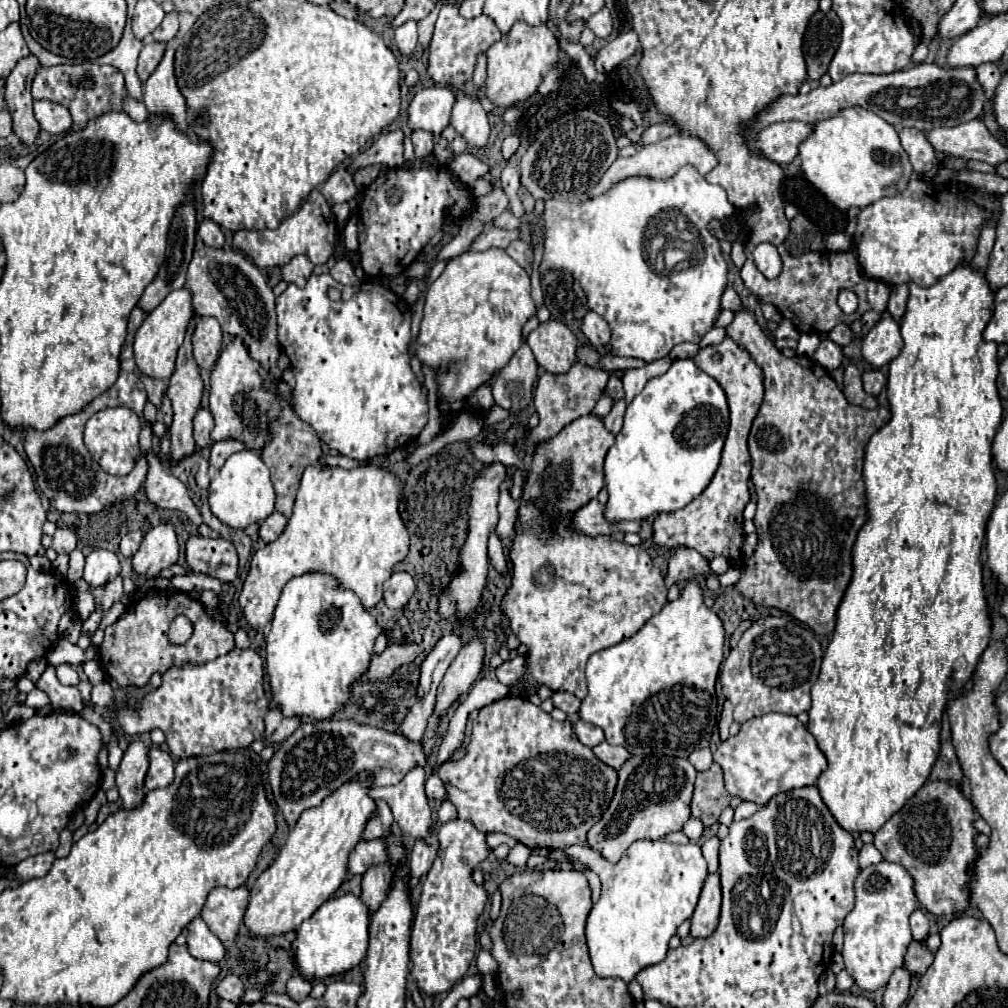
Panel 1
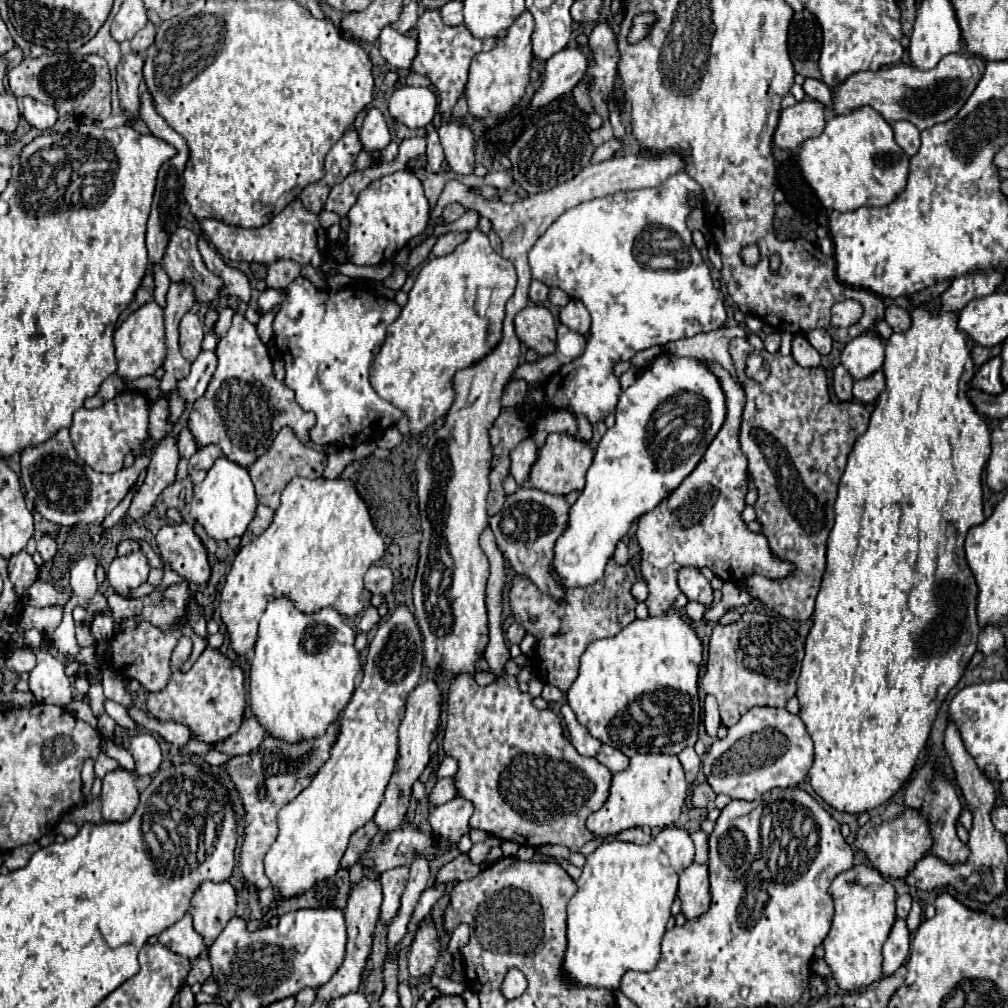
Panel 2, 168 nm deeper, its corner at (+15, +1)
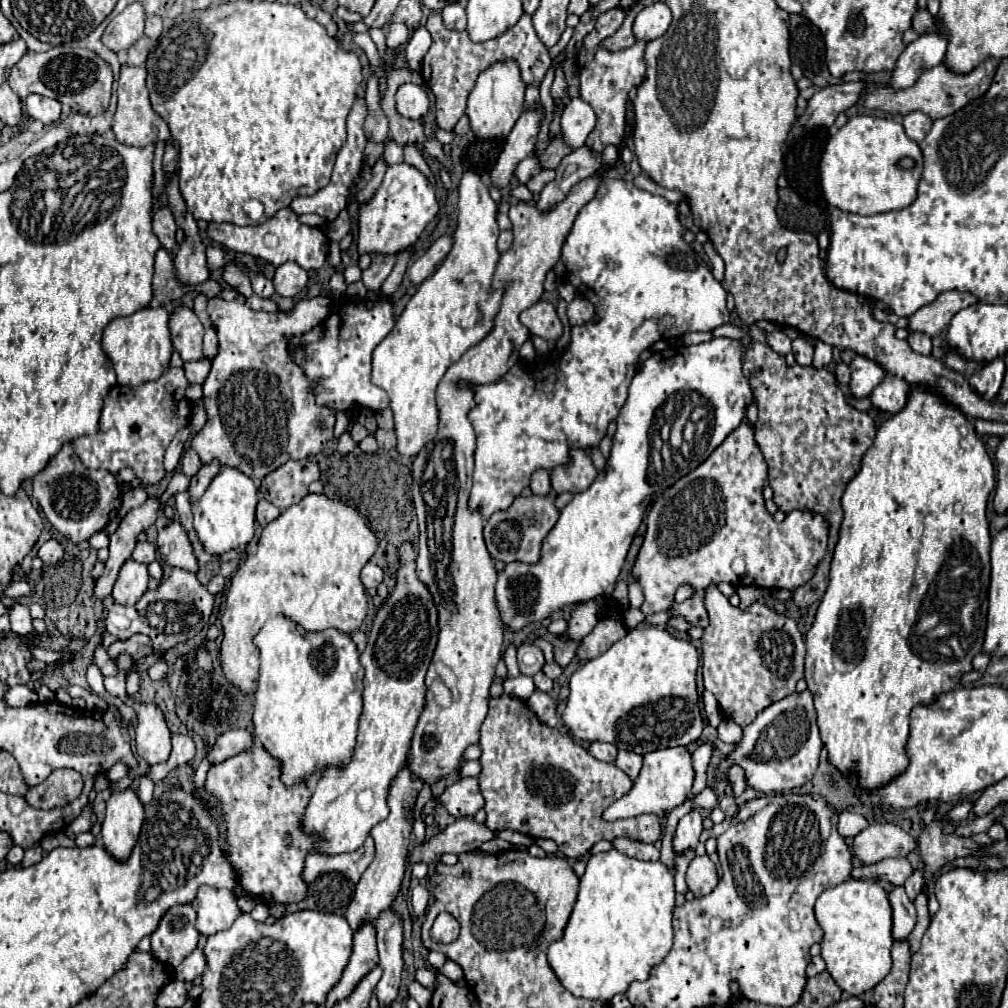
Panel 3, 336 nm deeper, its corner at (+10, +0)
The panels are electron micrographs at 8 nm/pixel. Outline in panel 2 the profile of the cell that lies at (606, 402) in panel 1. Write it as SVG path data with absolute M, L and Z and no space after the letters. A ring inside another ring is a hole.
M578 414L576 416L576 422L578 422L578 436L584 442L590 442L590 438L592 438L592 424L588 422L588 418L584 414Z

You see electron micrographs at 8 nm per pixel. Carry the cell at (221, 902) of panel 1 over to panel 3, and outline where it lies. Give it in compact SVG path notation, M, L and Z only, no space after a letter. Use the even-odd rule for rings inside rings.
M207 885L197 889L193 907L197 911L197 931L201 935L213 935L231 927L231 923L241 913L237 907L237 899L231 891Z

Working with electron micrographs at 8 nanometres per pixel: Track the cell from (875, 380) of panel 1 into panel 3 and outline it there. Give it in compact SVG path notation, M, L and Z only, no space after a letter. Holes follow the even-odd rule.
M885 375L885 379L871 393L871 401L875 407L887 413L897 413L907 405L911 385L893 375Z

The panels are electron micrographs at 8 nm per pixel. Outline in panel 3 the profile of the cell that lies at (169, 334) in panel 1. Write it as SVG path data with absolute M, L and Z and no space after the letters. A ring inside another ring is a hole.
M163 307L139 309L133 315L113 319L103 331L103 351L109 357L119 385L141 385L159 379L169 369L173 353L169 337L169 313Z

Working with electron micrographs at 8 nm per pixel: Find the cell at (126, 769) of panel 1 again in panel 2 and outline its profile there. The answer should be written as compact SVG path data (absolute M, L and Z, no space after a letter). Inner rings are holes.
M116 768L102 778L102 816L108 822L122 822L130 818L138 806L138 790L134 784L134 774Z

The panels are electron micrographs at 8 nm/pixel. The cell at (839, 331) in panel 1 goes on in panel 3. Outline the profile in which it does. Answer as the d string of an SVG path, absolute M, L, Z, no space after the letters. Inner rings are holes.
M817 341L817 343L815 343L815 357L813 357L811 367L815 367L815 369L827 367L829 361L831 361L831 349L833 349L831 345L827 345L827 343L823 343L823 341Z

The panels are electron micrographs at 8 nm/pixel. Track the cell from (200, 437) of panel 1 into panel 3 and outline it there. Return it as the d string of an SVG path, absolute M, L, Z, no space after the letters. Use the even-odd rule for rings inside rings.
M187 447L185 453L183 453L183 459L181 459L181 471L183 471L187 477L193 477L199 469L201 469L201 459L199 459L199 455L197 455L191 447Z

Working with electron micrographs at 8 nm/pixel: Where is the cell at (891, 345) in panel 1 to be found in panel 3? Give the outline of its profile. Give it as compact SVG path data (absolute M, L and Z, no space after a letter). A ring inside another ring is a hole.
M855 355L853 363L849 365L851 367L851 381L849 381L849 387L851 387L851 395L855 399L861 399L861 397L869 397L871 391L883 381L885 377L885 371L881 369L881 365L873 363L871 359L865 359L861 355Z

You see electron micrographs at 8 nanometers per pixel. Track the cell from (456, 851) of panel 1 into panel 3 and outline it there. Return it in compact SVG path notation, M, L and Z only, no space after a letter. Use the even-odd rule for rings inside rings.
M461 777L455 783L447 785L439 798L431 797L423 807L422 812L432 814L438 803L441 803L453 817L475 815L483 807L483 795L479 789L477 777Z

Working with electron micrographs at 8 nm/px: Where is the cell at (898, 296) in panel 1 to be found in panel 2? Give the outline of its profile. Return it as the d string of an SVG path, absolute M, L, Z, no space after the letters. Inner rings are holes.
M890 304L890 306L886 308L884 320L892 326L894 332L904 332L904 330L908 330L908 326L910 326L908 314L906 314L904 310L900 310L900 306L896 306L896 304Z

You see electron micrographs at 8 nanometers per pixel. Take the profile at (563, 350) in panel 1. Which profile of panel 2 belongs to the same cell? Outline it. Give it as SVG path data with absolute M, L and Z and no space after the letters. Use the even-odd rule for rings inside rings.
M530 304L516 314L516 336L522 344L532 348L538 356L554 354L556 350L556 324L548 308Z

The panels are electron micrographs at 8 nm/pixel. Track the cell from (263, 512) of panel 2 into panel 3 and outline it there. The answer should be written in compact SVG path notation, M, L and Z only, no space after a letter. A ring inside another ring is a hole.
M261 499L259 503L257 503L257 521L259 521L259 525L267 525L269 521L273 521L277 515L279 515L281 511L273 505L273 503L269 503L267 499Z

